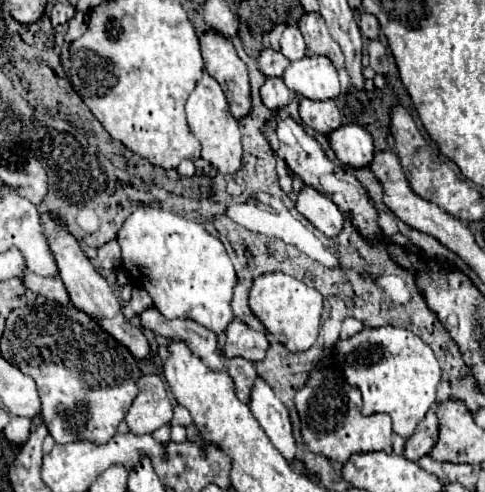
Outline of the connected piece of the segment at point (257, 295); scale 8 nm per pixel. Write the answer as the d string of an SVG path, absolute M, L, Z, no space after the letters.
M283 272L263 274L255 278L249 292L249 306L253 314L263 322L267 332L271 332L289 352L303 352L311 348L319 334L319 320L323 310L323 296L305 282L287 276Z

